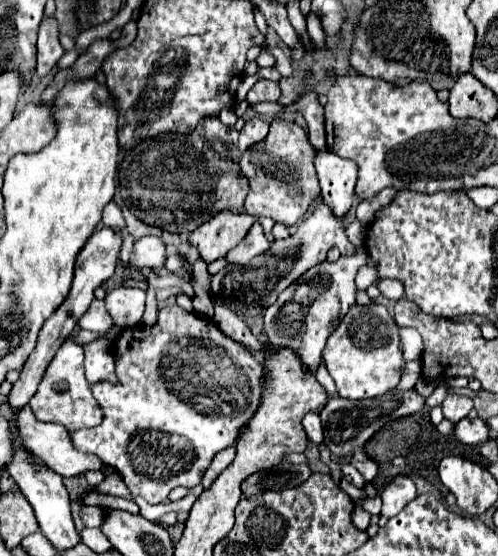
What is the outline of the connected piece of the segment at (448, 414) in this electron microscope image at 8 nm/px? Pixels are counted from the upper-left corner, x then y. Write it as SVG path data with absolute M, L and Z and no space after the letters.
M446 395L442 401L442 413L450 423L458 423L462 417L466 417L472 409L472 399L464 395Z

